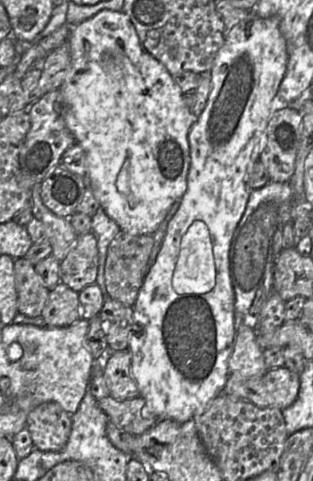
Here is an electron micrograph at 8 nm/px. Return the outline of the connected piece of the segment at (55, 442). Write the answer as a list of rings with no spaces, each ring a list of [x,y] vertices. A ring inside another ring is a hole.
[[[56,402],[38,405],[26,419],[34,448],[41,451],[61,451],[68,441],[71,426],[71,415]]]

